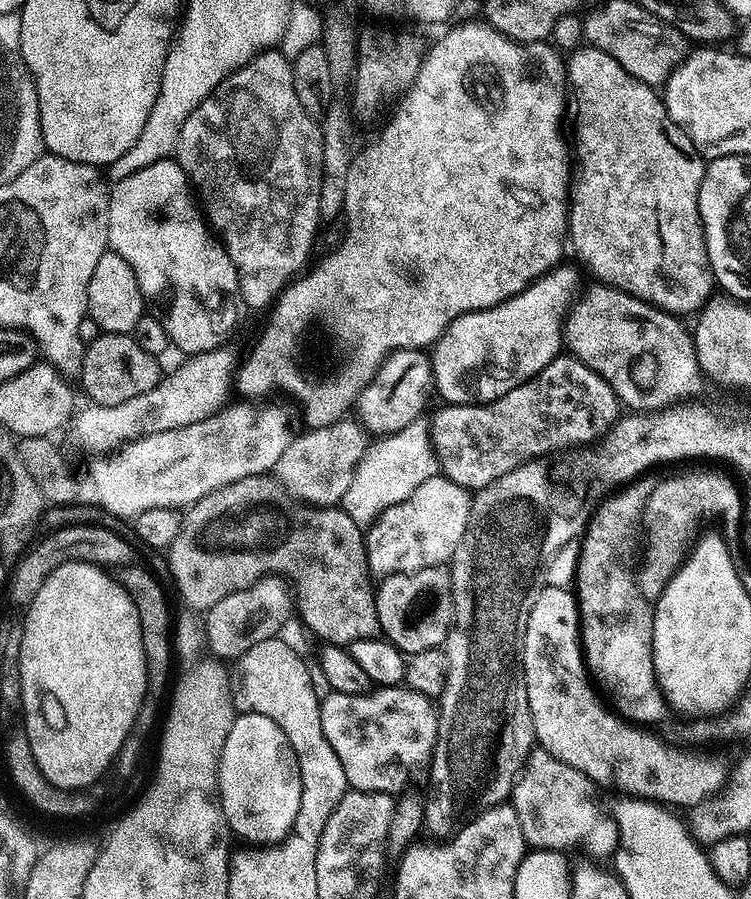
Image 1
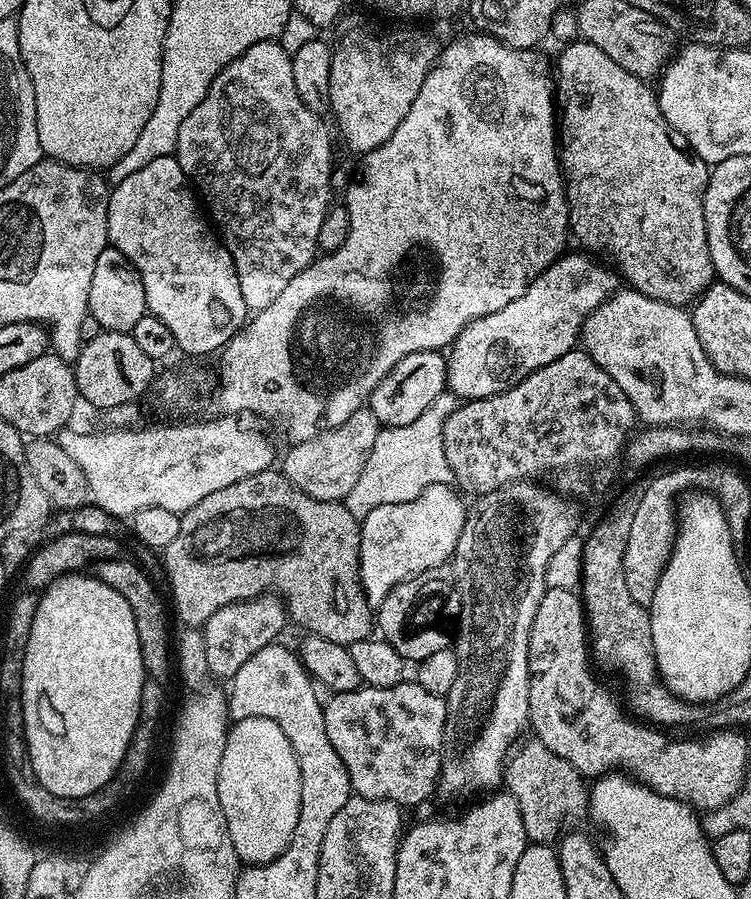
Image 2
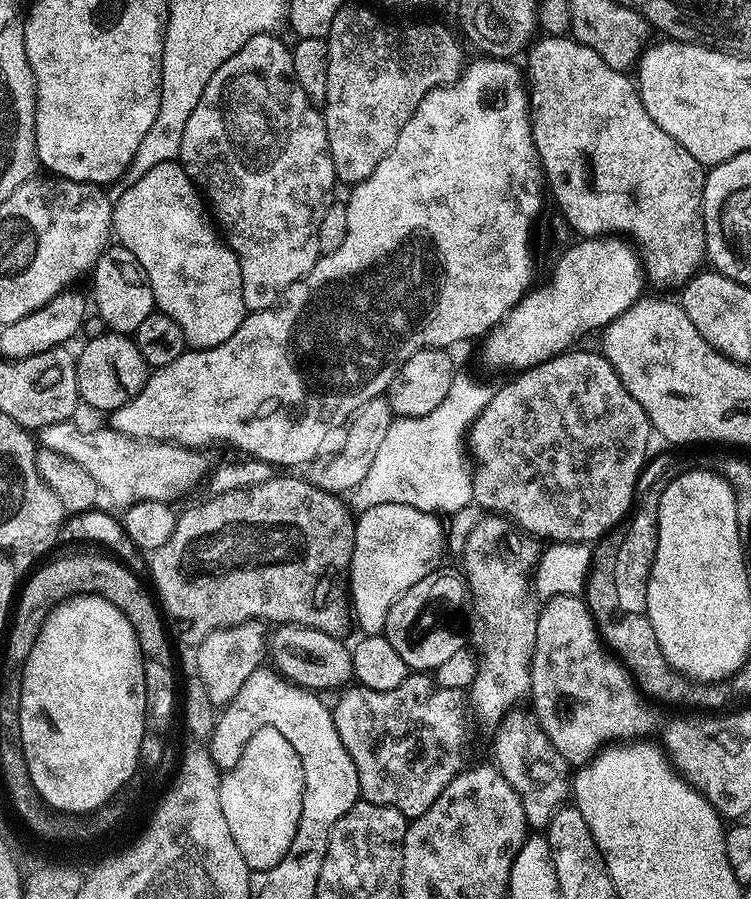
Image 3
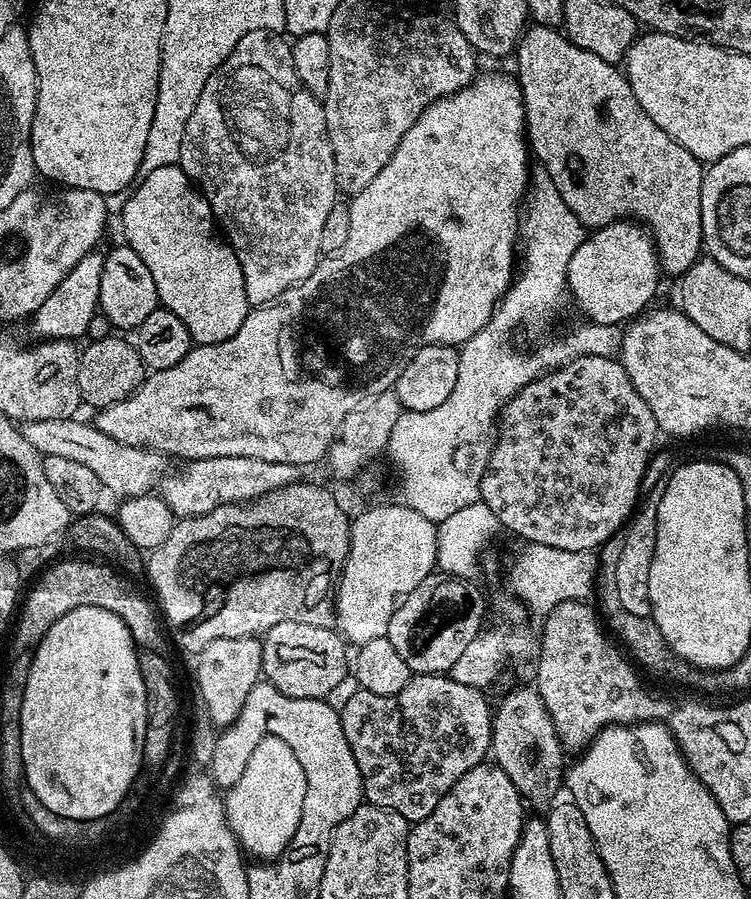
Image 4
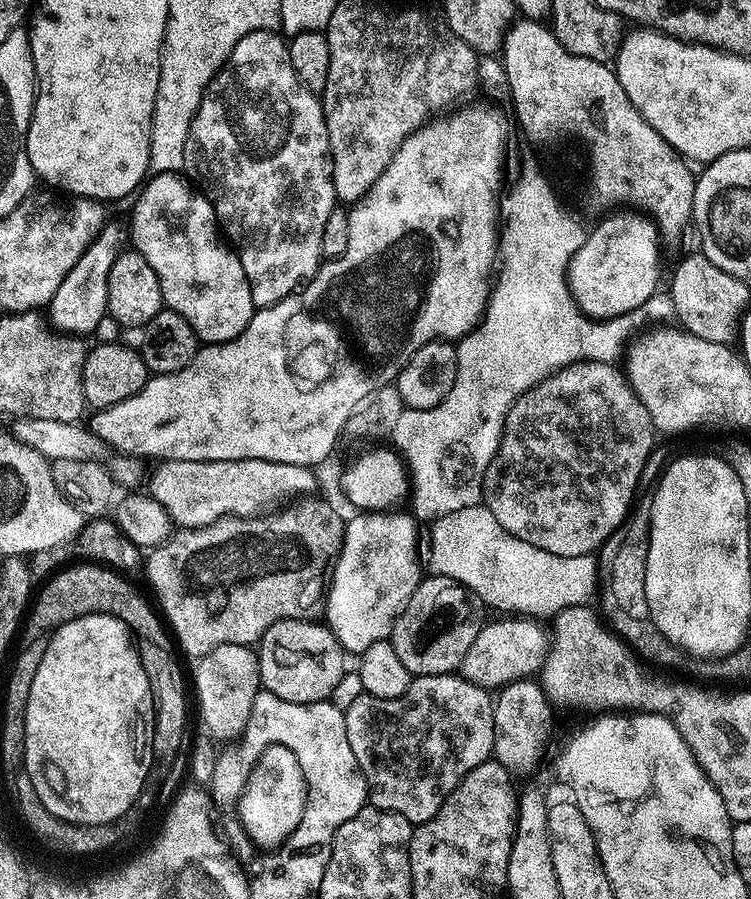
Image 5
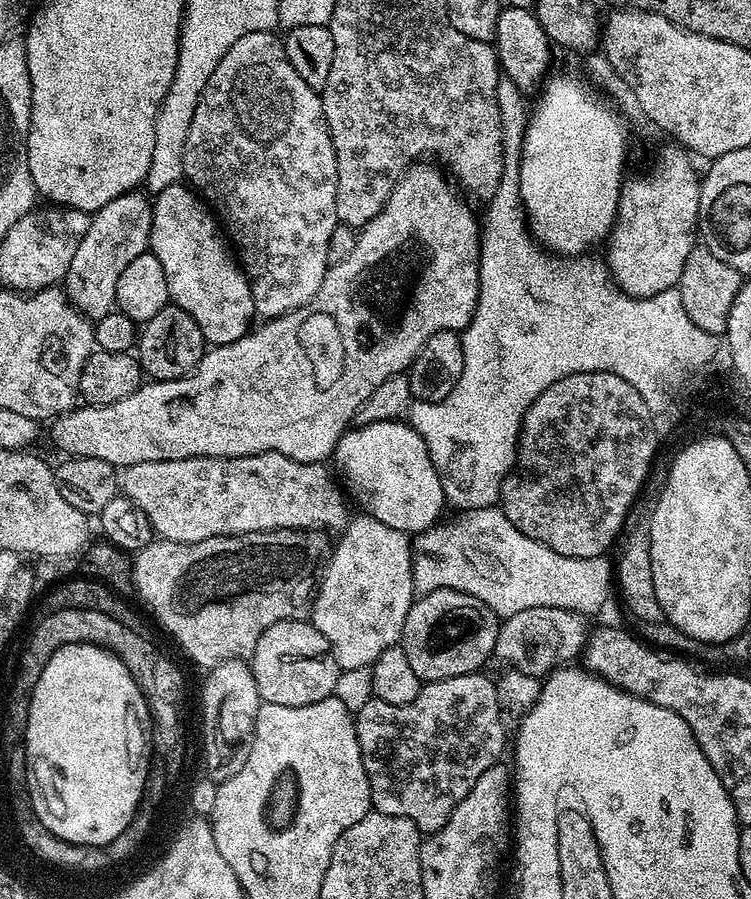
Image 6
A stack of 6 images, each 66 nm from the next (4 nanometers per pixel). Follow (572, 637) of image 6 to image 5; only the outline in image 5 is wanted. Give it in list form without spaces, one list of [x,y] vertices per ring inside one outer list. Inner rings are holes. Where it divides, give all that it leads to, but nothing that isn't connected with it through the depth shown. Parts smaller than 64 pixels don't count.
[[[496,619],[500,620],[494,621],[493,624],[492,621],[485,623],[462,665],[465,680],[489,690],[499,690],[515,680],[535,677],[543,669],[550,647],[550,637],[544,633],[544,628],[540,625],[543,623],[539,619]]]

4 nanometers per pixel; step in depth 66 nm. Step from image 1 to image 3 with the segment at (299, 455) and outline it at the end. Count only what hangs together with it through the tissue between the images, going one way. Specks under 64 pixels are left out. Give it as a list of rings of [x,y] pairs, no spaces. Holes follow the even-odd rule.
[[[375,396],[370,402],[363,404],[343,429],[344,437],[340,440],[340,448],[334,449],[325,460],[315,458],[308,461],[306,478],[314,486],[327,492],[351,493],[352,489],[358,486],[358,482],[362,482],[362,478],[366,478],[366,474],[370,471],[370,466],[378,455],[378,446],[382,443],[382,438],[386,438],[386,430],[390,430],[393,419],[392,407],[388,405],[384,396]]]

